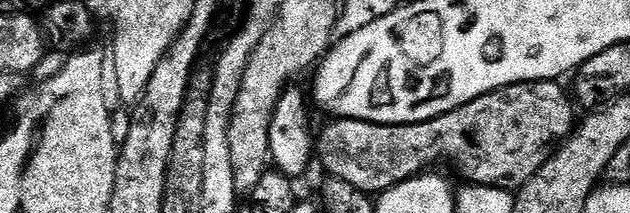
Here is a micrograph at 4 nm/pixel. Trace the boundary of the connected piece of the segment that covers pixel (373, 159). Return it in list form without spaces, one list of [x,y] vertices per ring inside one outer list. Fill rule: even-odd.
[[[532,80],[531,82],[523,82],[522,84],[512,84],[511,86],[507,86],[506,88],[500,88],[499,90],[495,90],[494,92],[488,92],[487,94],[483,94],[479,98],[475,98],[471,102],[467,102],[463,106],[459,106],[458,108],[456,108],[455,110],[451,110],[447,114],[443,114],[439,118],[431,118],[427,122],[415,122],[414,124],[376,124],[375,122],[367,122],[366,120],[342,120],[340,118],[333,118],[328,121],[330,124],[327,125],[321,133],[316,133],[315,156],[318,161],[321,159],[321,164],[323,167],[326,168],[326,173],[328,173],[329,176],[339,178],[343,182],[351,182],[351,186],[355,186],[361,192],[368,192],[370,194],[380,194],[386,192],[388,188],[393,188],[396,184],[402,184],[404,180],[410,180],[412,176],[419,176],[428,173],[430,169],[432,169],[429,168],[432,166],[432,164],[441,164],[444,162],[444,160],[446,160],[446,162],[449,163],[450,166],[453,167],[454,170],[457,171],[463,179],[465,179],[464,183],[466,185],[478,184],[479,186],[483,186],[484,188],[491,188],[494,190],[500,190],[500,188],[513,188],[512,190],[520,190],[520,188],[522,188],[523,185],[525,185],[525,183],[528,182],[528,180],[530,180],[530,178],[532,178],[535,173],[539,171],[539,169],[541,169],[541,167],[543,167],[543,165],[545,165],[545,163],[547,163],[550,158],[553,157],[553,154],[554,152],[556,152],[559,145],[563,143],[566,138],[568,138],[570,132],[572,132],[575,127],[575,119],[573,120],[573,112],[575,113],[574,101],[571,99],[570,93],[566,91],[566,89],[564,92],[564,90],[560,88],[561,86],[562,85],[555,80]]]

